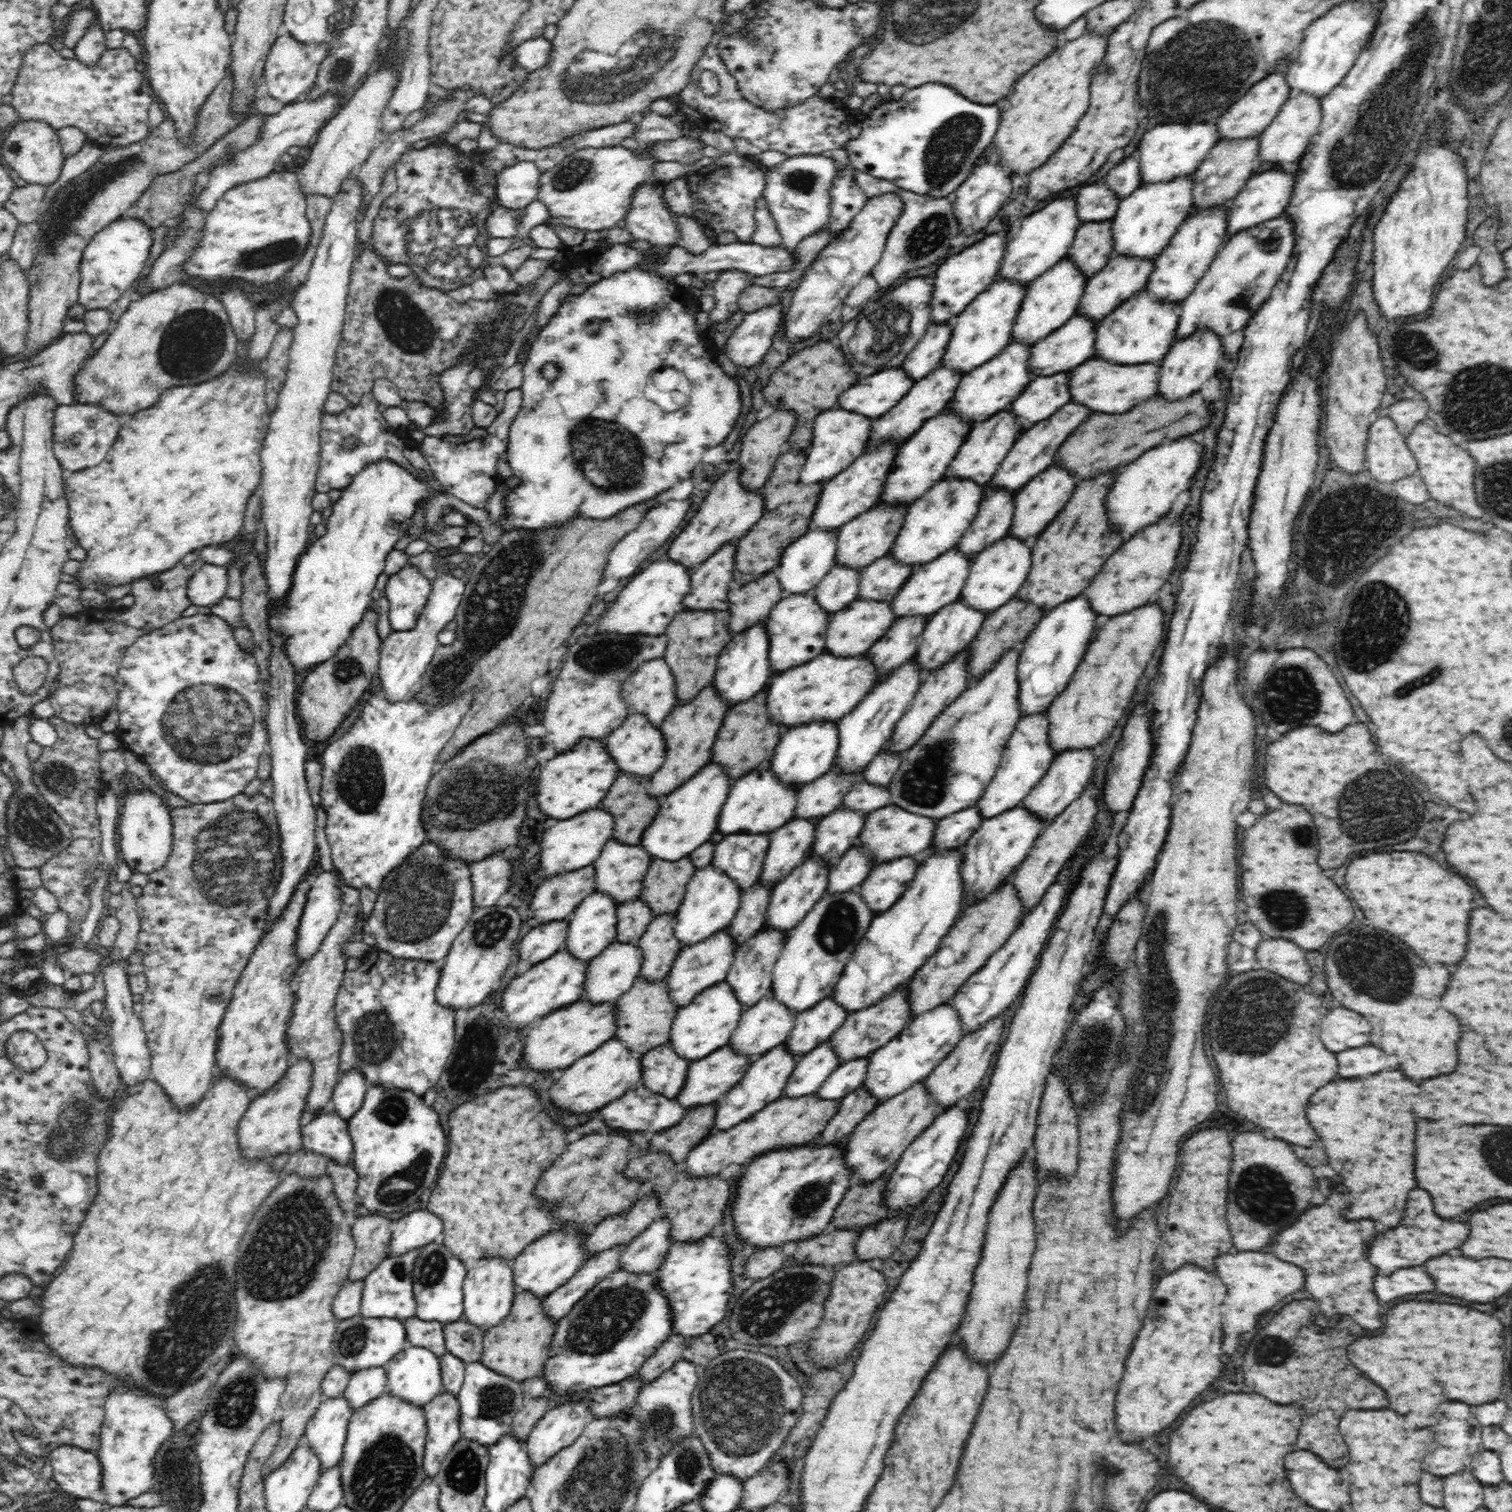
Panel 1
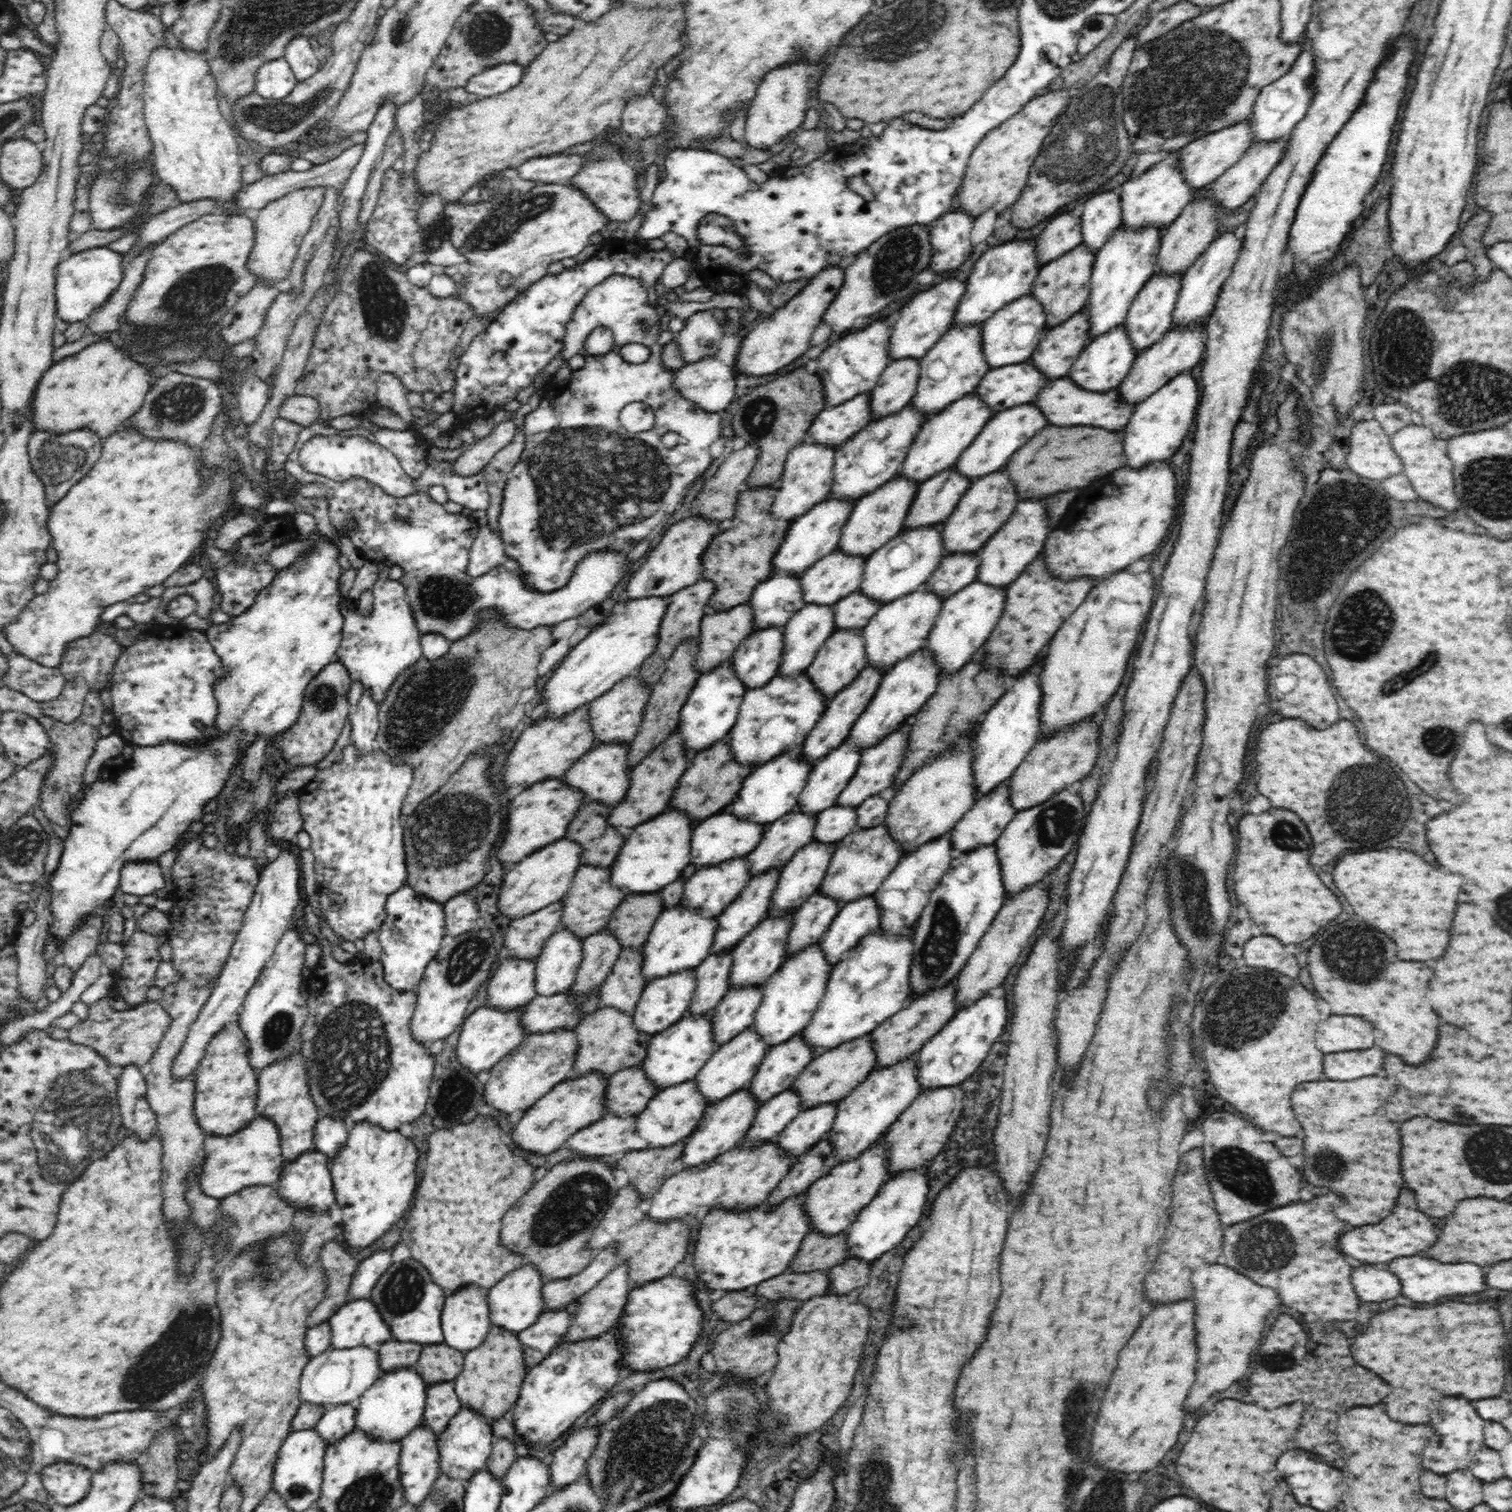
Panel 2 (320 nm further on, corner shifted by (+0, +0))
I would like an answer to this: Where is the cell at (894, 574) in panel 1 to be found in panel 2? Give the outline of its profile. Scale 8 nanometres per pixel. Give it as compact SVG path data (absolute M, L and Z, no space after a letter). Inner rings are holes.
M859 590L842 599L833 605L835 630L842 630L842 628L863 629L882 606Z

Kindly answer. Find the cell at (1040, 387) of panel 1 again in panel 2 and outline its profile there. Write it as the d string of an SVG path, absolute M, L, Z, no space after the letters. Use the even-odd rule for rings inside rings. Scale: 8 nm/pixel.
M1024 402L1012 408L1000 410L984 425L972 444L959 456L955 465L956 471L973 482L992 472L1000 471L1004 469L1008 459L1016 450L1046 426L1048 424L1044 413L1040 412L1040 409L1032 402Z

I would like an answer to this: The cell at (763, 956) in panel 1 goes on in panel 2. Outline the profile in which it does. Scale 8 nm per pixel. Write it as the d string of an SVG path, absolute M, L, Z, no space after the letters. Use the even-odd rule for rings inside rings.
M760 987L729 988L712 1012L713 1039L718 1046L726 1044L742 1030L753 1027L762 997Z

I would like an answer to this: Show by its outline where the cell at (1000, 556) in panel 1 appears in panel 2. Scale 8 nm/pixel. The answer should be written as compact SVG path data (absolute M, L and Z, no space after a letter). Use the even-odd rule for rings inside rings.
M979 580L970 582L966 588L958 590L944 601L924 646L933 654L942 677L958 672L962 666L966 666L972 658L975 658L996 628L1004 612L1004 606L1006 606L1005 588L996 588Z

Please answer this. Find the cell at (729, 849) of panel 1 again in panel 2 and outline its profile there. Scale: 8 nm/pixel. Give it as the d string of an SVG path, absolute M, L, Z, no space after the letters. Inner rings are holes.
M745 856L722 861L720 864L702 866L685 882L684 892L680 899L684 908L695 908L704 918L717 916L739 896L740 891L750 882L749 862Z

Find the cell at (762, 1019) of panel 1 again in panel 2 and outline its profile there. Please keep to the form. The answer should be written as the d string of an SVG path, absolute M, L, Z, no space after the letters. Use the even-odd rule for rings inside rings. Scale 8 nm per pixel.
M753 1027L742 1030L726 1044L719 1045L694 1078L700 1095L707 1102L714 1103L735 1094L738 1090L748 1088L768 1049L767 1044Z

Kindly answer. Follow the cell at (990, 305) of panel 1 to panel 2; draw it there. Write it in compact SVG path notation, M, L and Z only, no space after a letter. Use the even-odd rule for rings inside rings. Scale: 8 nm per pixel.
M983 323L950 327L921 359L916 394L911 405L925 416L932 417L952 402L975 392L980 380L991 369L983 355L981 336Z

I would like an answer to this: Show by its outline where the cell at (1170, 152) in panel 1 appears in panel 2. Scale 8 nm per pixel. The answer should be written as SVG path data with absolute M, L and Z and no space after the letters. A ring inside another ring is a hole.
M1177 150L1167 152L1165 158L1146 169L1137 179L1126 180L1122 186L1121 226L1125 228L1142 228L1142 226L1170 226L1184 207L1191 202L1194 188L1185 183L1183 174L1179 171Z

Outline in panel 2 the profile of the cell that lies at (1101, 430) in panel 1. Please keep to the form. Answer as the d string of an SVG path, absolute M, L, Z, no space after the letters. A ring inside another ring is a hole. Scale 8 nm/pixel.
M1052 426L1040 429L1008 459L1004 470L1014 483L1020 502L1044 500L1048 495L1082 489L1098 477L1126 467L1123 430L1112 432L1093 426Z

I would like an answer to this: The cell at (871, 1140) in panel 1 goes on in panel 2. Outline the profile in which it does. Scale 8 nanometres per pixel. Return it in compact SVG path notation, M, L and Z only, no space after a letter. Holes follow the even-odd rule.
M882 1136L876 1144L866 1148L858 1158L839 1162L828 1174L818 1178L806 1192L803 1212L809 1218L810 1229L815 1232L823 1232L828 1236L834 1236L838 1232L846 1232L855 1222L860 1210L864 1208L876 1196L880 1186L889 1180L887 1175L887 1148L885 1136Z

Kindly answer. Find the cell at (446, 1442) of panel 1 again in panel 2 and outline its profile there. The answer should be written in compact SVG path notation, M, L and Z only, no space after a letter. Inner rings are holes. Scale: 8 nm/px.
M420 1425L400 1440L400 1482L404 1487L404 1499L420 1508L432 1491L432 1485L440 1476L440 1452L436 1432Z

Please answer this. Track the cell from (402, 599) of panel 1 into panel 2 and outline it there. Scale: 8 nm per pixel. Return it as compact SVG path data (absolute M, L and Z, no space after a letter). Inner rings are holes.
M378 579L372 591L373 606L370 616L362 616L358 610L354 610L349 598L340 602L344 622L342 640L336 656L345 666L351 680L361 682L364 690L369 690L372 700L381 704L394 680L422 658L422 634L419 633L412 609L406 601L403 584Z

